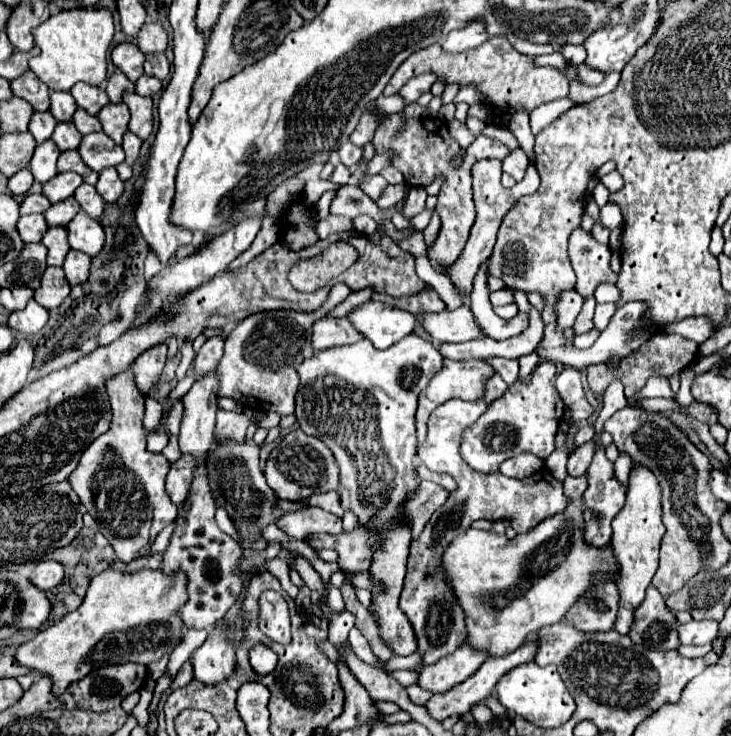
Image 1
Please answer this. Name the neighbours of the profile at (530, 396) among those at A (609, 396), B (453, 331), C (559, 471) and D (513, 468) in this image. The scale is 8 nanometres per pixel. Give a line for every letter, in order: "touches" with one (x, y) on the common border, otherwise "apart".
A: apart
B: apart
C: touches (550, 453)
D: touches (521, 454)

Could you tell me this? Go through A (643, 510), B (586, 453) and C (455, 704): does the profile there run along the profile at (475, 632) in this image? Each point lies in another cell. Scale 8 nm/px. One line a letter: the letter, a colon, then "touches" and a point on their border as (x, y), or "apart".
A: touches (616, 560)
B: touches (576, 476)
C: touches (511, 650)

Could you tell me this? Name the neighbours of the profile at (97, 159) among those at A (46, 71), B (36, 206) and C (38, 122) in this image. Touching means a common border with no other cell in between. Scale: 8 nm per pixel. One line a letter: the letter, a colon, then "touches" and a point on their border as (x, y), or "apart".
A: apart
B: apart
C: apart

